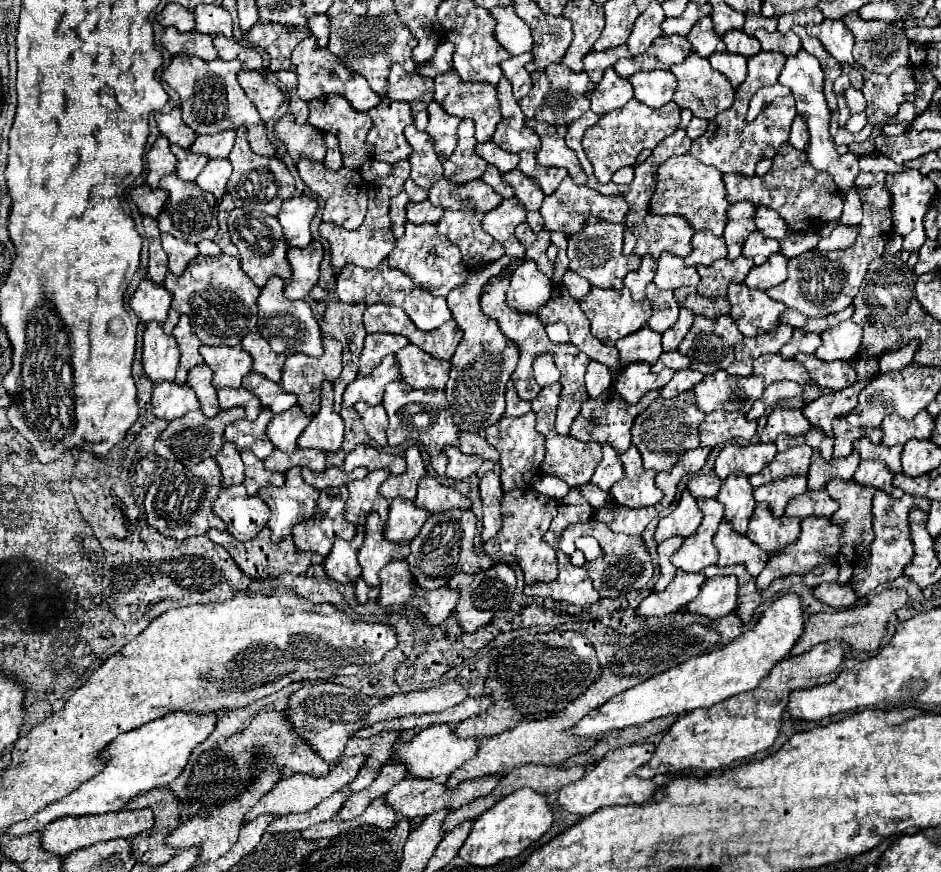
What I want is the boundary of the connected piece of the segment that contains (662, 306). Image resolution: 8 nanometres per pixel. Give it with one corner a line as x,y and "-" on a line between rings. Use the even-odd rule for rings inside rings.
654,284
646,288
646,298
652,304
652,318
648,326
664,334
678,320
678,304
670,290
658,290

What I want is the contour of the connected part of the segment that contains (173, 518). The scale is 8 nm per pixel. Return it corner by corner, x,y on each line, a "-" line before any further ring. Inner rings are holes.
208,458
192,466
170,464
166,472
146,492
146,498
144,498
146,522
160,534
170,536
174,540
186,540
190,536
206,534
210,528
226,530
226,524
212,512
212,504
220,488
222,488
220,468
214,458

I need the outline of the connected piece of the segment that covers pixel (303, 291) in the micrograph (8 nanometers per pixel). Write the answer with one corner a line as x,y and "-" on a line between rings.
310,242
304,248
288,248
288,262
292,266
292,278
284,286
284,294
290,300
304,298
318,280
318,268
322,262
322,244

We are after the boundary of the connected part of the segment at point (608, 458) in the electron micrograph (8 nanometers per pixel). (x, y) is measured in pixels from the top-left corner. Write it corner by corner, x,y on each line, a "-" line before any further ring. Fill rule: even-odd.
602,446
602,460
600,464
596,466
596,472
592,476
592,484
598,486
600,490
608,492
622,476
624,476
624,470
622,470
622,462
618,458
618,452
614,452
614,448
610,446

